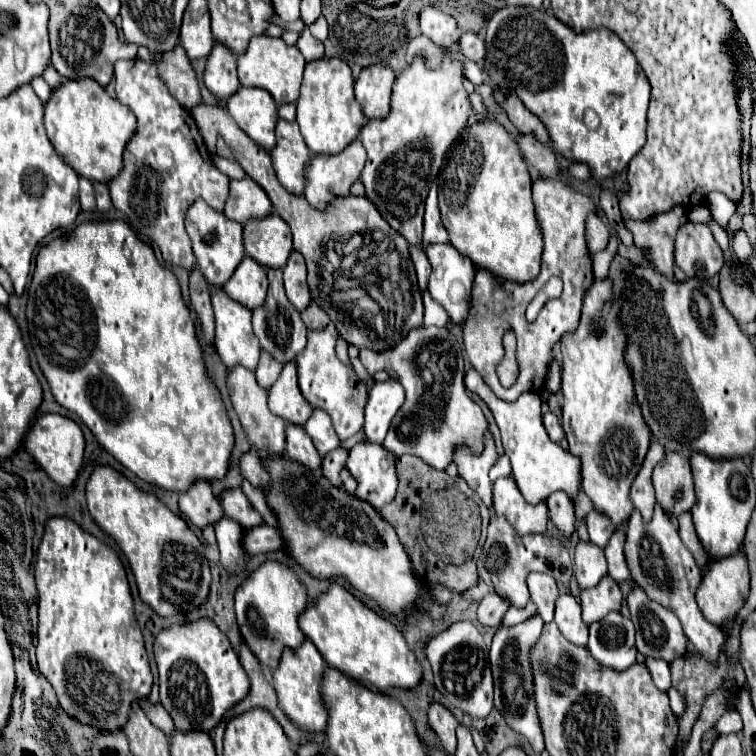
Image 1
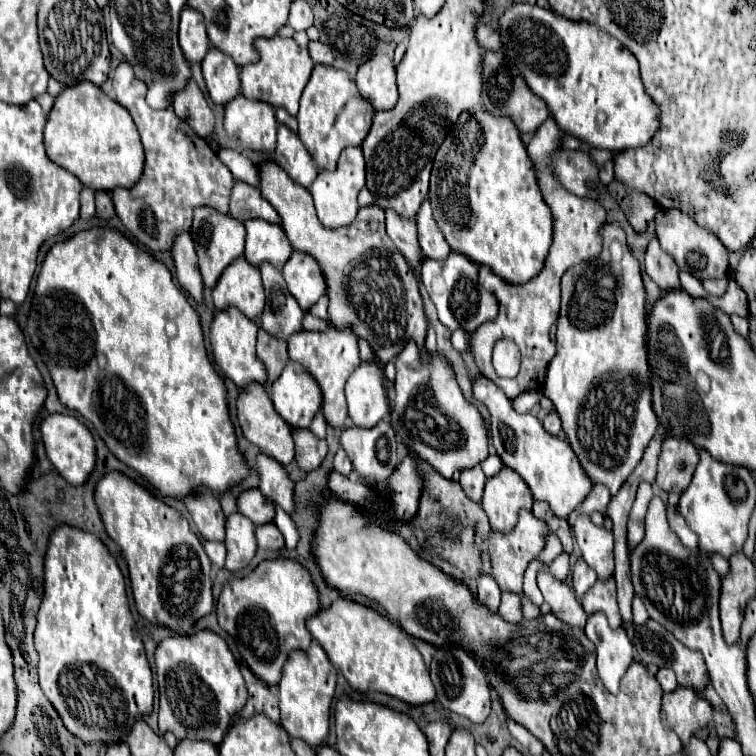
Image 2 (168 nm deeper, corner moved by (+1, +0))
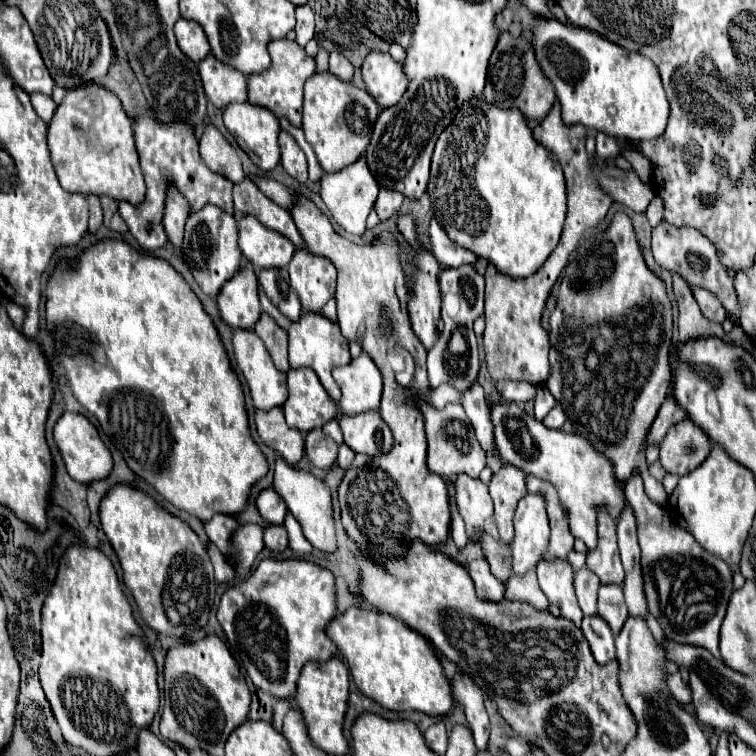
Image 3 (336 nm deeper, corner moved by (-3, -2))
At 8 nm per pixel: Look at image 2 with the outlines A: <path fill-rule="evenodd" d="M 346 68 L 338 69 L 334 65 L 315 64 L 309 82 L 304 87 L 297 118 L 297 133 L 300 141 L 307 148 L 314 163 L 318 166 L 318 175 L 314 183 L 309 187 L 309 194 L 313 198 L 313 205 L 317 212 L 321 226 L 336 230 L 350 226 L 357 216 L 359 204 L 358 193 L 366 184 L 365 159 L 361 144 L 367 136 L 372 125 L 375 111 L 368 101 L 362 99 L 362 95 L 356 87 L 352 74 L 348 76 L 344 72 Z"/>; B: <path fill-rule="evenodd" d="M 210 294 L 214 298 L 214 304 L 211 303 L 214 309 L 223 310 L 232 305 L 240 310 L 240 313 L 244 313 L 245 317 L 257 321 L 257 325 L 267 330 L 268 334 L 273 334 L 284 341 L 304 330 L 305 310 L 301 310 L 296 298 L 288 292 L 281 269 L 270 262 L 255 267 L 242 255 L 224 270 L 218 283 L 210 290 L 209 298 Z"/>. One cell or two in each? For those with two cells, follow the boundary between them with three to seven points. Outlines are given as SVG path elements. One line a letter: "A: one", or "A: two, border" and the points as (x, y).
A: two, border (360, 146), (347, 145), (339, 153), (333, 169), (319, 169)
B: two, border (259, 267), (258, 270), (264, 292), (264, 305), (257, 320)

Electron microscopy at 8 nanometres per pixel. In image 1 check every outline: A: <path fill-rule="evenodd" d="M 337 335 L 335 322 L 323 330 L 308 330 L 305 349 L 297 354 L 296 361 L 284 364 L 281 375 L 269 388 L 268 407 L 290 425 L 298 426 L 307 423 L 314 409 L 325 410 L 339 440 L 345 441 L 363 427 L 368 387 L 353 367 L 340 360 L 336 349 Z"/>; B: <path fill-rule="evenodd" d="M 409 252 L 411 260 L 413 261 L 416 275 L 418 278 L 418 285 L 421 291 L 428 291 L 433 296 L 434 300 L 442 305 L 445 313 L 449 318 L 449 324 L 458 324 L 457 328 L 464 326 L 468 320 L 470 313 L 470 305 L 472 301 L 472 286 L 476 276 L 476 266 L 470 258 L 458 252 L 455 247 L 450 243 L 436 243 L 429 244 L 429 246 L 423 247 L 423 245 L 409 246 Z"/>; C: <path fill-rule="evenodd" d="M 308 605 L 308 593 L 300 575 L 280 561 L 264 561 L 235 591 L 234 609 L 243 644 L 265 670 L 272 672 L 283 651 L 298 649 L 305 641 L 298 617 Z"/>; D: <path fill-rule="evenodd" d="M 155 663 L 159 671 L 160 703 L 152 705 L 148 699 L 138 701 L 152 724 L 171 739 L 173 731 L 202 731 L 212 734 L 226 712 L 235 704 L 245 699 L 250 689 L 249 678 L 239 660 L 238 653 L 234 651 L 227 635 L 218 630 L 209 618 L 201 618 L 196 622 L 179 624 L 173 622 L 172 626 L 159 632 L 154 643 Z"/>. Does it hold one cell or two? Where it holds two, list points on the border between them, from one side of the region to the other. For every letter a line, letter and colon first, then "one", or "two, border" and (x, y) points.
A: two, border (296, 361), (297, 383), (300, 391), (314, 408)
B: two, border (424, 247), (431, 267), (427, 278), (427, 290)
C: one
D: two, border (160, 702), (168, 715), (176, 728)

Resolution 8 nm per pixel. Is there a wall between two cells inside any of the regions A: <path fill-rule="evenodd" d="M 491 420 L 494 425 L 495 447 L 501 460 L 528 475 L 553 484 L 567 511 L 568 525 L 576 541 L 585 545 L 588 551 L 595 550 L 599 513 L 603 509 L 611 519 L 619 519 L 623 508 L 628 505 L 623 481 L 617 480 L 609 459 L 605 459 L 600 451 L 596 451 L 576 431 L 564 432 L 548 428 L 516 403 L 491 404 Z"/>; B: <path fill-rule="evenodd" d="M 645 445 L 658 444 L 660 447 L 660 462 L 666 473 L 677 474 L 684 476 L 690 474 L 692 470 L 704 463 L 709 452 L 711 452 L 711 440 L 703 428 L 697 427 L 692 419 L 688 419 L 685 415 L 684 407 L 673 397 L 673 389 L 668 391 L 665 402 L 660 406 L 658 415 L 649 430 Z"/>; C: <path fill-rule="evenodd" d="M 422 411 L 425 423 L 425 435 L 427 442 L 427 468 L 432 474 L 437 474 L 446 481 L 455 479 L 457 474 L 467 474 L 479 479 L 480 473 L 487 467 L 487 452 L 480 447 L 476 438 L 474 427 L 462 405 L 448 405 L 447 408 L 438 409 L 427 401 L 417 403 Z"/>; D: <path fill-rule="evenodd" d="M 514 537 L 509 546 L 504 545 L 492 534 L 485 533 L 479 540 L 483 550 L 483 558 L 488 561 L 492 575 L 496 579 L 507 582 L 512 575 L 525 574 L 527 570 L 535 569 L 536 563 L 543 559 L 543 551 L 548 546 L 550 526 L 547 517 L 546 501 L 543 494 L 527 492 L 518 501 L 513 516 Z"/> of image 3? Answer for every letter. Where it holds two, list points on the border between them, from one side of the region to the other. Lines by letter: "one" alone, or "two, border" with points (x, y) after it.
A: one
B: two, border (687, 417), (674, 423), (665, 432), (659, 445)
C: one
D: two, border (507, 546), (512, 554), (511, 568), (513, 574)

